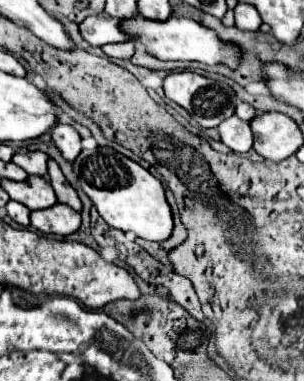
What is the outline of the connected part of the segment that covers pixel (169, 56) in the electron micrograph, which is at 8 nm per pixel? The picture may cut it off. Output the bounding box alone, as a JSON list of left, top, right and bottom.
[126,16,242,70]

